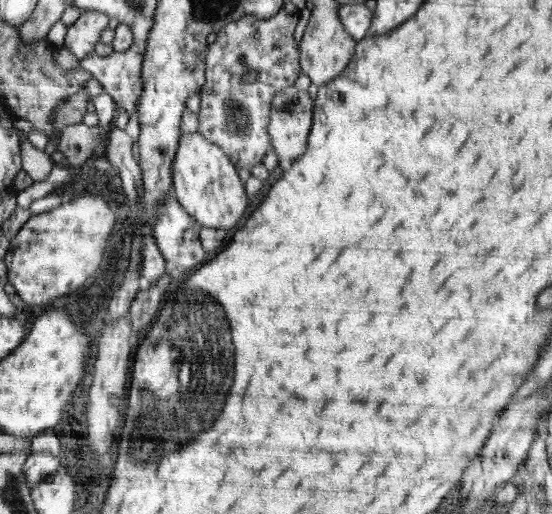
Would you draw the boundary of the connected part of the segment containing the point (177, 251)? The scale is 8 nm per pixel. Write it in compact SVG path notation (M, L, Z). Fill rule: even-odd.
M175 194L167 195L167 199L160 202L160 206L158 206L158 216L152 227L152 235L165 262L177 264L183 270L193 268L197 271L197 268L201 268L201 264L205 260L205 250L201 248L200 241L202 227L195 218L187 214L186 209L177 200Z

